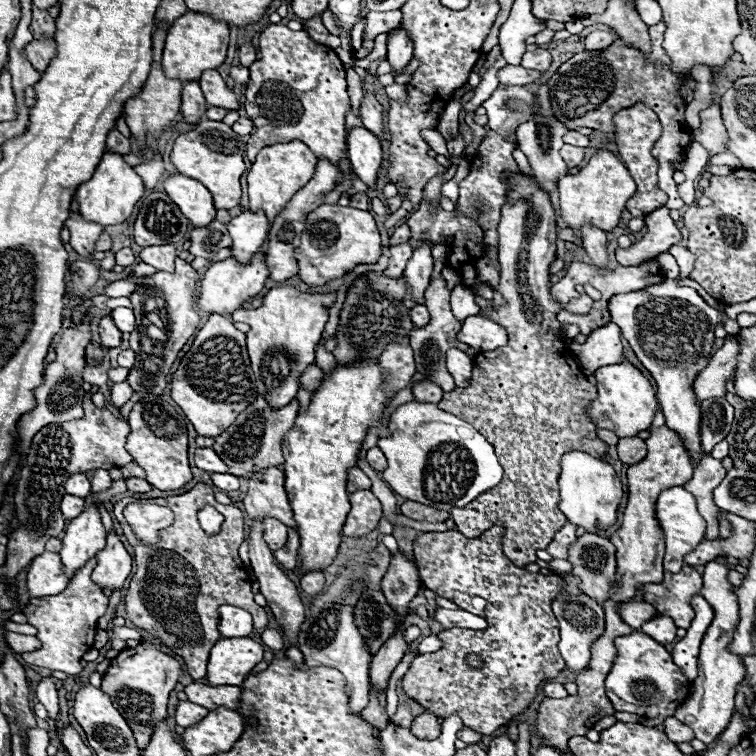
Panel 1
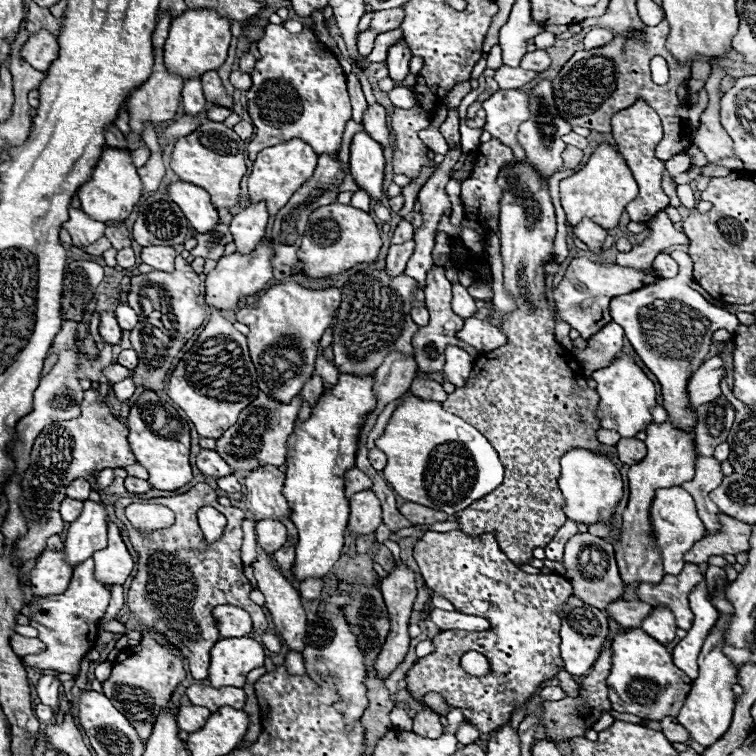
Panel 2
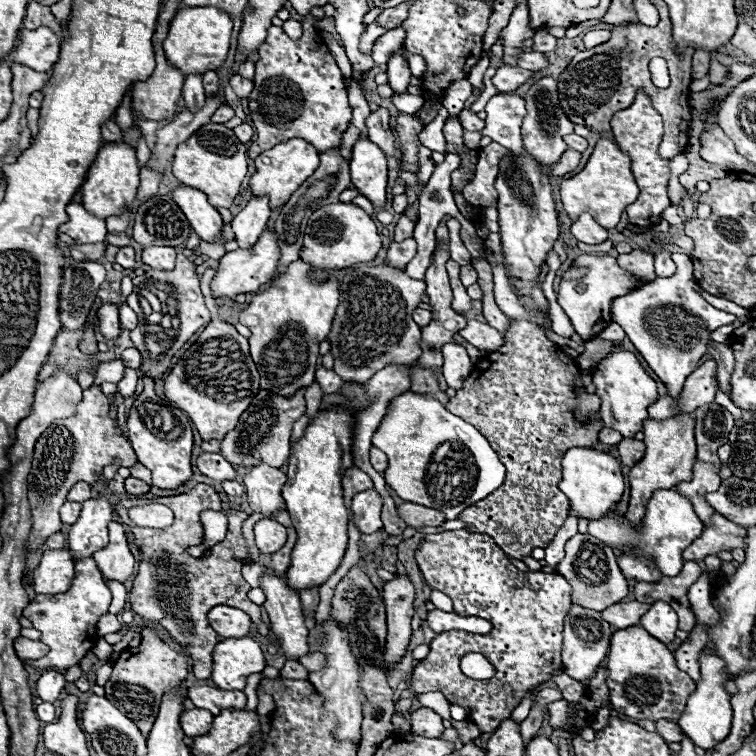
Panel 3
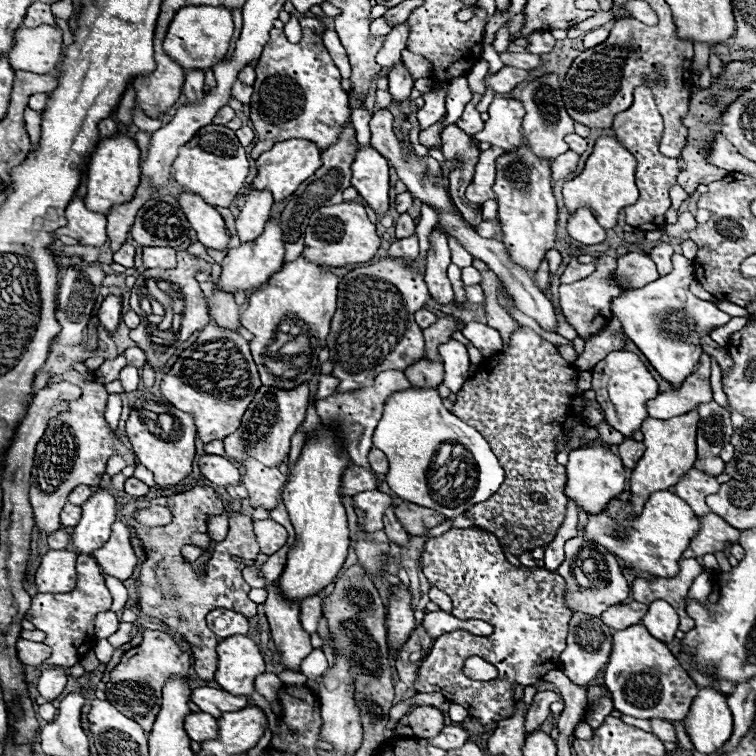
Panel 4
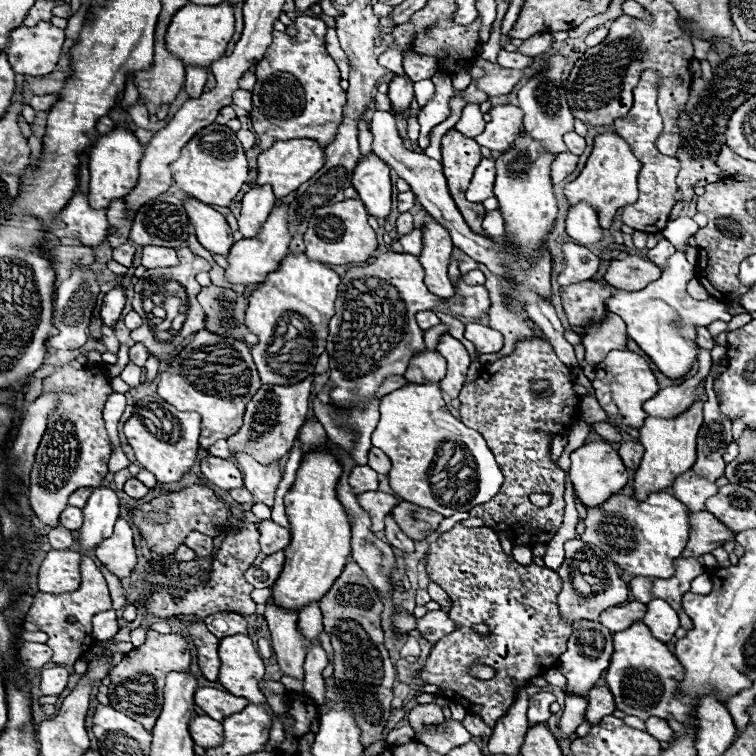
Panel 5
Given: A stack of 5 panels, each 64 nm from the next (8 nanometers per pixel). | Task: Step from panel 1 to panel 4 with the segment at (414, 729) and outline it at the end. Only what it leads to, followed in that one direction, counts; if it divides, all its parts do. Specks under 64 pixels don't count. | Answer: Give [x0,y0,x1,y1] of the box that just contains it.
[408,706,444,738]

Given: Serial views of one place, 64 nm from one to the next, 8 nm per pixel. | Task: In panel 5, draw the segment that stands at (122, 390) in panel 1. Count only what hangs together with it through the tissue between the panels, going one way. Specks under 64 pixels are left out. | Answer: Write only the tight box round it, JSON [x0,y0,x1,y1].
[120,364,142,388]

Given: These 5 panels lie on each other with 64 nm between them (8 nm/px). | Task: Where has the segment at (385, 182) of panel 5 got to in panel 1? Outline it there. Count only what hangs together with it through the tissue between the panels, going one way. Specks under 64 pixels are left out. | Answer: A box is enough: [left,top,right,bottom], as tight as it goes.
[346,126,382,188]

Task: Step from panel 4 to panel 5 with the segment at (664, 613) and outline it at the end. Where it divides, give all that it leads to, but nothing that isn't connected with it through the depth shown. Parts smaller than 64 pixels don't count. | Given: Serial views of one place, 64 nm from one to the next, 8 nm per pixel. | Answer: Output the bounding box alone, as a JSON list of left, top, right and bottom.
[642,598,680,642]

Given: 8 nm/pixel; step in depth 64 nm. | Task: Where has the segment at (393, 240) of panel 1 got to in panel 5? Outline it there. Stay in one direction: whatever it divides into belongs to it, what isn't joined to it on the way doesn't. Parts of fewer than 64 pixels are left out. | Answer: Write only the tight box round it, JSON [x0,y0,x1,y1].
[396,212,414,236]

